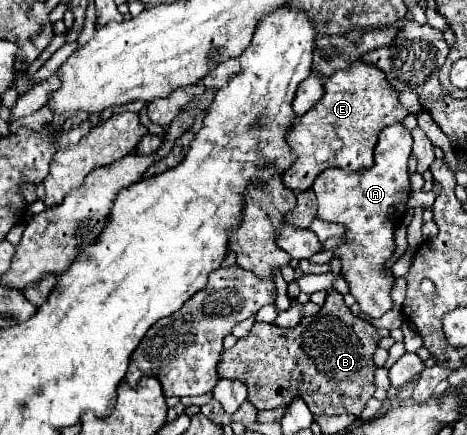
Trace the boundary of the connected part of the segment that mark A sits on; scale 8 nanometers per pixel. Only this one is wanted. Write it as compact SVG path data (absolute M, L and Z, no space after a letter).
M399 122L391 124L379 134L373 168L349 174L341 168L327 168L313 184L313 192L319 204L319 218L347 226L347 244L337 246L335 256L339 256L343 262L341 272L349 284L349 292L353 294L359 308L371 318L381 318L387 310L393 308L391 290L395 286L395 276L385 274L385 264L395 252L393 234L403 220L405 204L411 194L407 170L411 144L411 132Z

